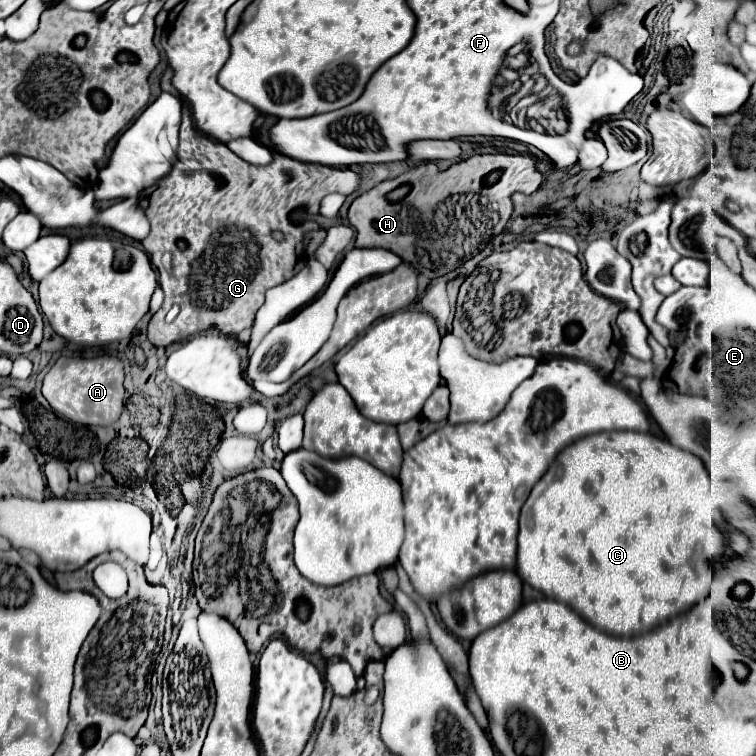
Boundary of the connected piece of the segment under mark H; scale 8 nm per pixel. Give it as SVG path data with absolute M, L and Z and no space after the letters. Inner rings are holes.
M476 155L445 171L440 171L433 162L422 162L416 167L420 167L418 171L424 175L424 183L420 181L422 177L418 177L416 191L412 191L418 197L398 197L398 183L402 183L400 175L394 181L396 185L390 185L392 181L384 181L356 197L348 209L348 219L358 231L356 247L384 247L394 251L428 279L446 275L460 267L480 251L480 243L484 249L484 219L498 217L498 223L504 227L514 209L512 195L518 191L532 195L542 183L542 175L536 171L536 165L528 155ZM492 171L502 171L502 177L498 183L488 185L486 175ZM426 183L430 183L430 187L424 187ZM480 195L488 197L488 205L482 207L482 215Z

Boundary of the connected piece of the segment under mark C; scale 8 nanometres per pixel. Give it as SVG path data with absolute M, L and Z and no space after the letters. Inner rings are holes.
M602 431L594 435L586 435L572 445L568 445L556 461L550 465L550 469L544 473L544 477L532 487L522 513L520 513L520 579L534 589L542 591L546 597L556 599L572 607L578 615L582 615L590 625L598 627L604 633L610 635L622 635L632 637L646 633L660 623L668 621L670 617L690 609L694 603L698 603L706 593L708 585L712 581L712 569L706 557L702 557L702 541L706 539L708 529L716 527L716 513L718 509L708 499L708 485L710 475L704 465L704 461L684 449L678 449L670 445L666 439L654 437L650 433L634 433L634 431Z

